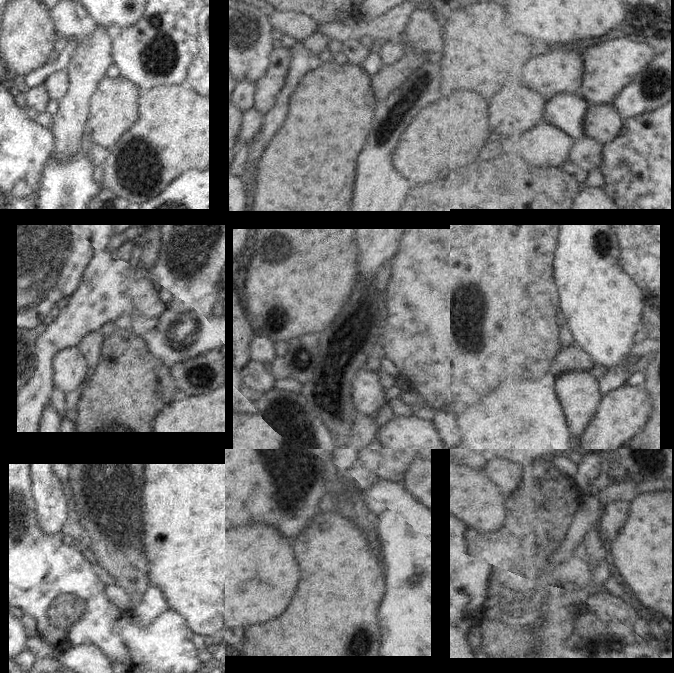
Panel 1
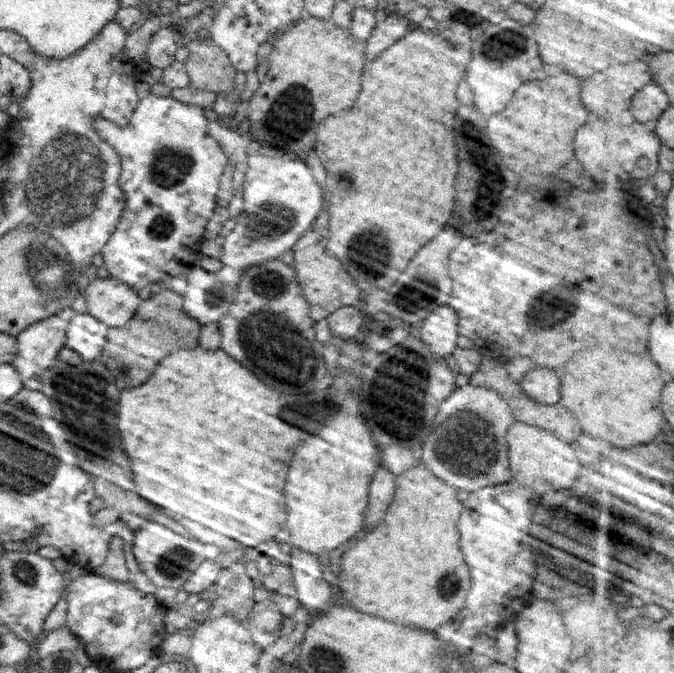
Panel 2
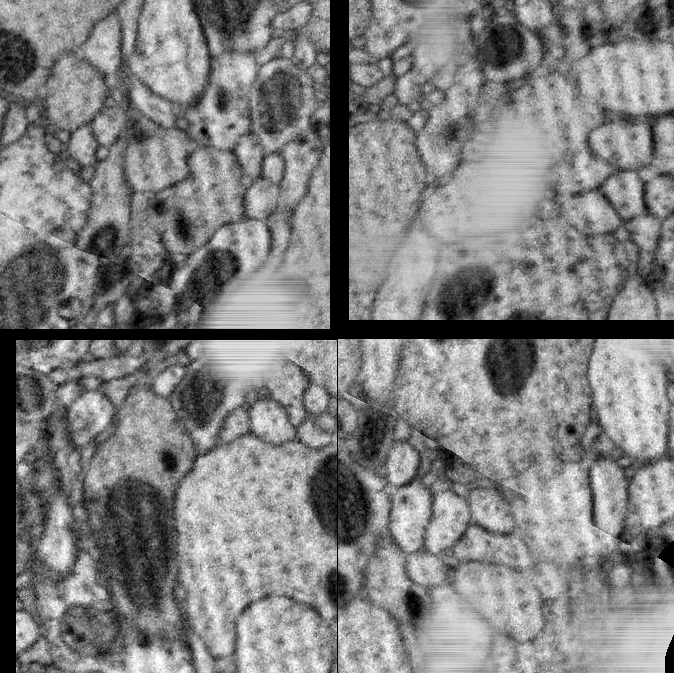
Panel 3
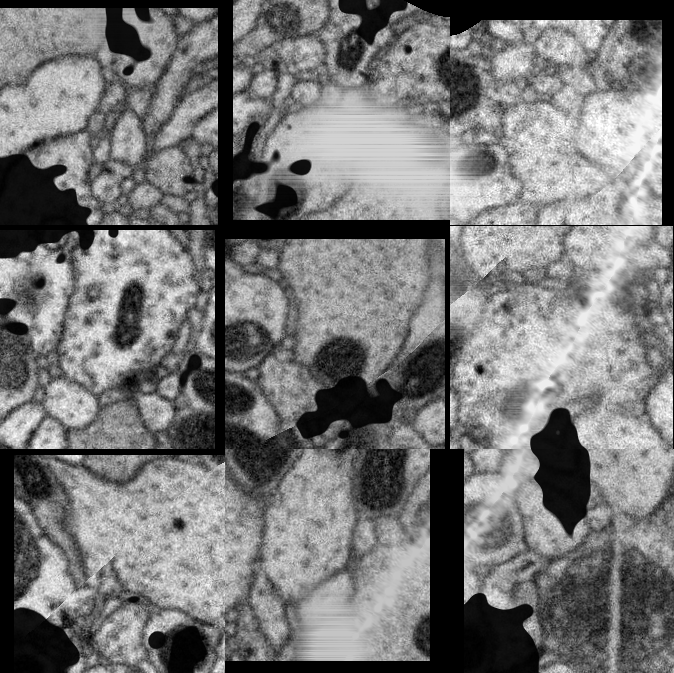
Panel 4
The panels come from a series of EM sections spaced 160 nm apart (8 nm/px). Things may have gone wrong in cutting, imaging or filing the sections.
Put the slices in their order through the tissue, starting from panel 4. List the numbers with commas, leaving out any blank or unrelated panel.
4, 2, 1, 3

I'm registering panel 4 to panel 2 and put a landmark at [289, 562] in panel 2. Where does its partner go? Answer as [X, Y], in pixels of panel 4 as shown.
[259, 636]

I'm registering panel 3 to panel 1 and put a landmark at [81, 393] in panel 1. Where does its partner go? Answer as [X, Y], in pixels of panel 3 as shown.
[97, 438]

